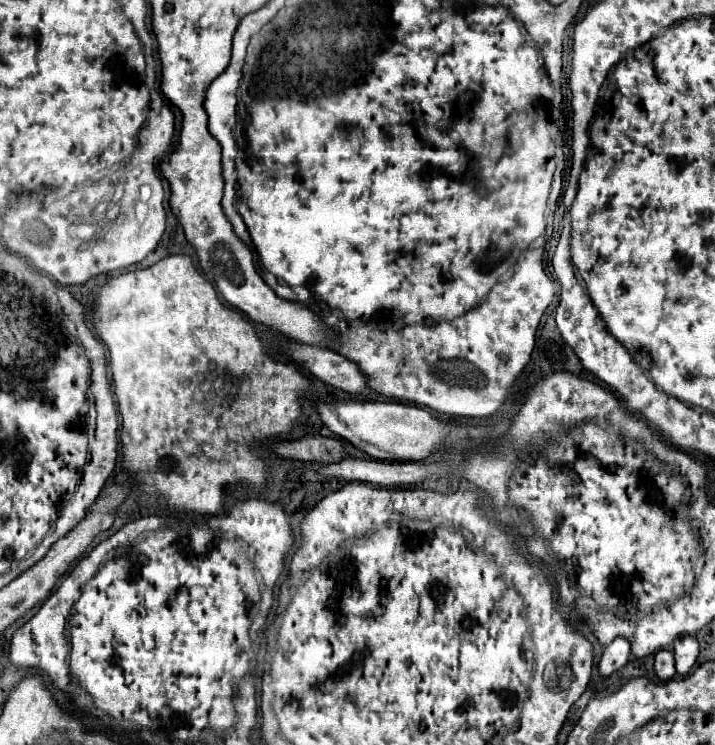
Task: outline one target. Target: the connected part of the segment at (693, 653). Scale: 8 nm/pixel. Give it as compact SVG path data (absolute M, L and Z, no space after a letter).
M679 636L673 642L673 654L675 654L675 668L679 676L685 676L693 670L693 664L699 656L699 642L695 636Z

